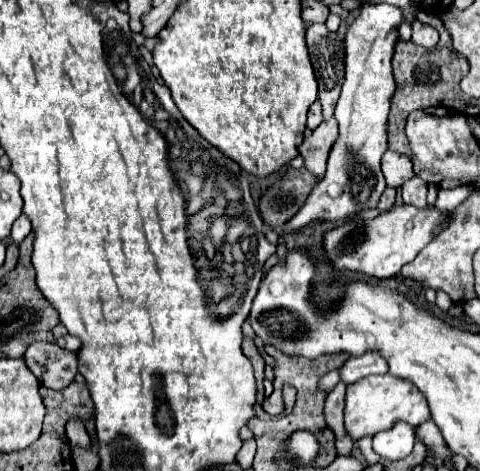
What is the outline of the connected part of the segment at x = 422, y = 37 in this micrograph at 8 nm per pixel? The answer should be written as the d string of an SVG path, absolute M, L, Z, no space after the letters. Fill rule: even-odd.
M415 20L413 22L413 36L411 36L411 40L413 40L413 44L419 44L423 48L433 48L439 42L439 32L433 26Z

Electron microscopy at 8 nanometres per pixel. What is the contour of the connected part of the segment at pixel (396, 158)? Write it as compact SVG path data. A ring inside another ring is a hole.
M389 150L381 158L381 170L383 170L383 176L391 188L399 188L409 178L413 178L411 160L407 160L407 156L401 156L401 154L395 154Z

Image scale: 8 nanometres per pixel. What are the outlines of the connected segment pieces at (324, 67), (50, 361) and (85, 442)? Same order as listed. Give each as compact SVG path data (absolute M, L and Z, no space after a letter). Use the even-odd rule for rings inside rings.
M309 24L305 32L309 58L319 82L319 100L323 104L325 120L333 116L339 100L341 84L345 80L345 48L337 32L329 32L323 24Z
M55 342L31 344L25 352L25 364L51 390L67 388L77 374L77 354L59 348Z
M71 420L69 424L67 424L67 436L69 436L69 442L71 442L71 446L75 446L75 448L83 448L83 450L87 450L87 448L91 448L91 436L87 434L87 430L85 430L85 424L83 422L77 422L77 420Z

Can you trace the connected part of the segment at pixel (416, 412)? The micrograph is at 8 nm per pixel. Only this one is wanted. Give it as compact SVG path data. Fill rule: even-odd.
M381 374L381 376L367 376L347 386L345 432L353 442L359 442L365 436L375 436L381 430L389 430L397 422L407 422L415 428L425 420L429 420L427 402L411 382L399 380L391 374Z

